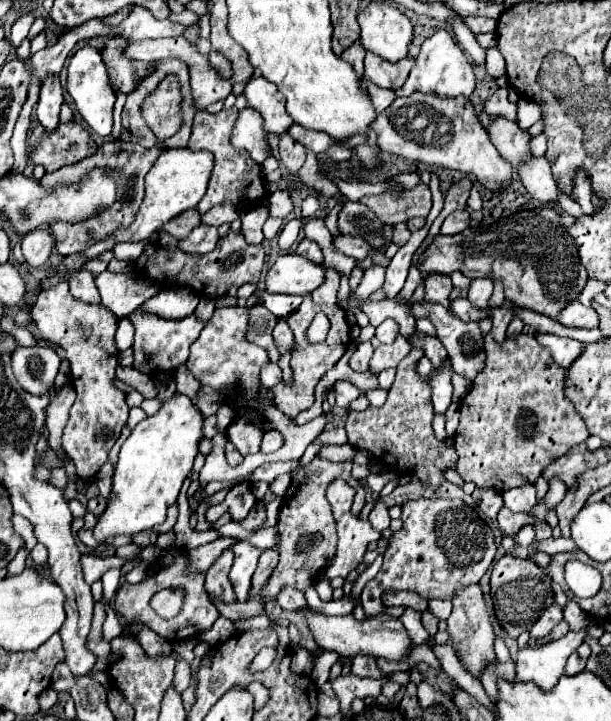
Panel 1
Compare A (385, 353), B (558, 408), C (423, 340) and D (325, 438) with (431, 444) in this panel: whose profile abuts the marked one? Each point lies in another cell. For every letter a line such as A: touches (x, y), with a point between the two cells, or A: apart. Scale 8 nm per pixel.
A: touches (405, 357)
B: touches (456, 455)
C: touches (418, 346)
D: touches (346, 433)

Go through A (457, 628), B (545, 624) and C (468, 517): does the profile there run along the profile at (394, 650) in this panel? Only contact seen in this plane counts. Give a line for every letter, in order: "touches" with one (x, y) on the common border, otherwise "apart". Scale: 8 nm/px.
A: apart
B: apart
C: touches (375, 615)

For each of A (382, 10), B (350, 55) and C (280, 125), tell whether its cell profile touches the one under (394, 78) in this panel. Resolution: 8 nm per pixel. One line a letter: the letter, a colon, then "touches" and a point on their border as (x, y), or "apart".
A: touches (386, 58)
B: touches (363, 66)
C: apart

